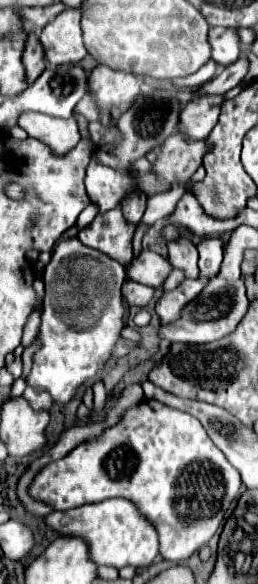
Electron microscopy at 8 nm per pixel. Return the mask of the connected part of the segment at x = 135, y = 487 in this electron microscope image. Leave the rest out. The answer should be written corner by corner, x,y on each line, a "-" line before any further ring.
143,401
101,439
49,463
29,491
61,511
109,497
131,499
155,525
163,559
181,563
221,531
241,497
241,485
239,471
213,445
199,419
159,401

